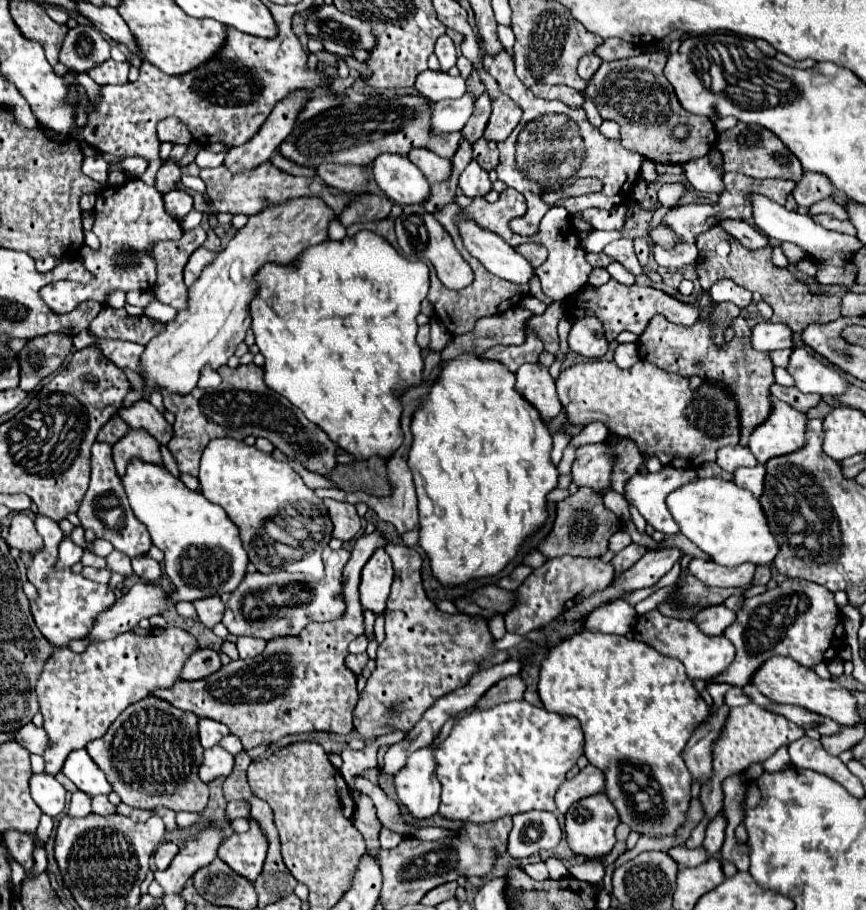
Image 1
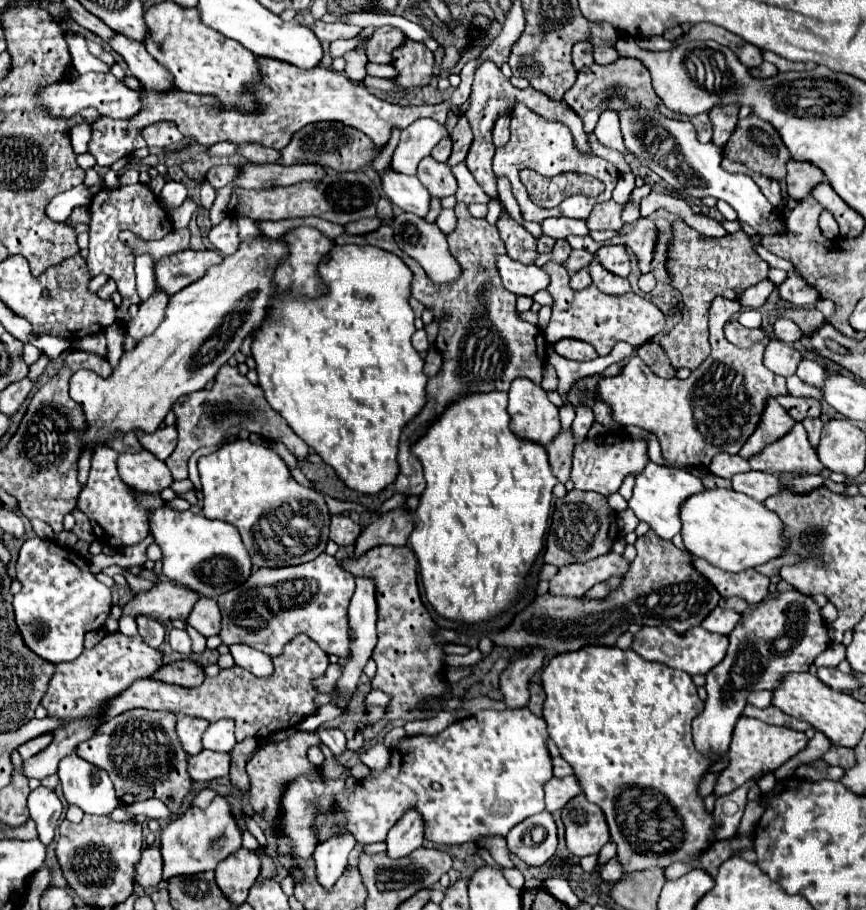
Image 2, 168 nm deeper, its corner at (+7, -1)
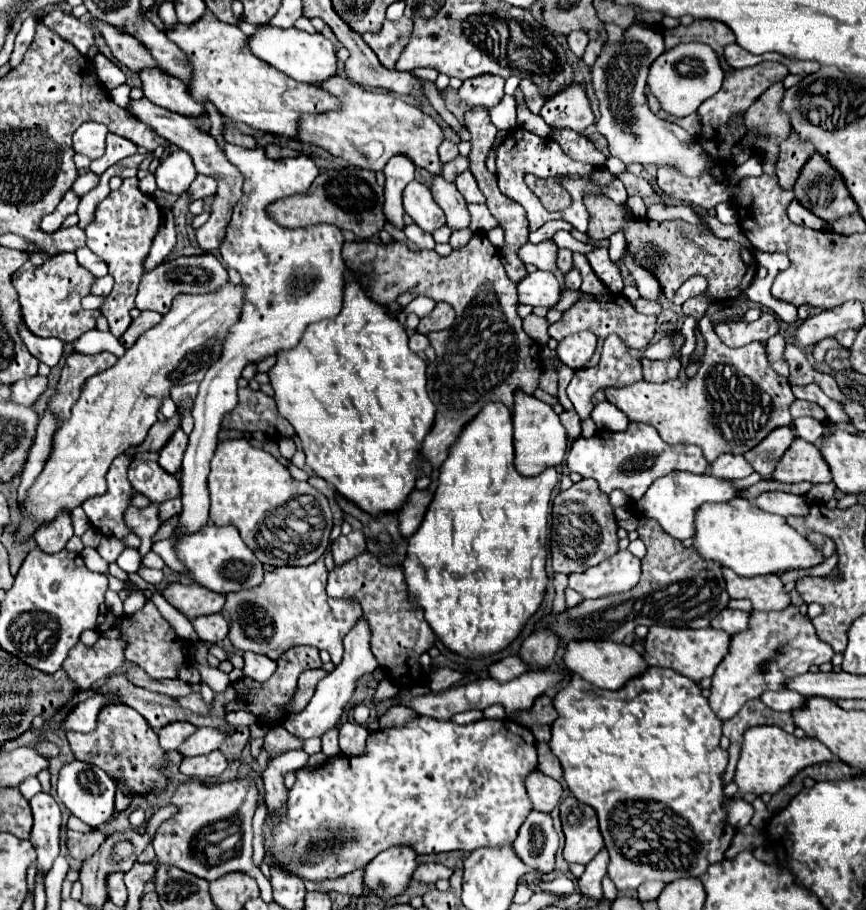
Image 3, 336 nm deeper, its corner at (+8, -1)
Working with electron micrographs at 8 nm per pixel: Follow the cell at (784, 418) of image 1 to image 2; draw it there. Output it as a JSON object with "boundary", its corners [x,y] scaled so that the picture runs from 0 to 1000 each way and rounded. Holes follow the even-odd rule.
{"boundary":[[[925,464],[916,468],[916,473],[897,484],[895,488],[888,488],[876,501],[870,501],[865,505],[867,516],[888,519],[888,521],[948,521],[950,510],[943,503],[943,497],[932,486],[932,475]]]}

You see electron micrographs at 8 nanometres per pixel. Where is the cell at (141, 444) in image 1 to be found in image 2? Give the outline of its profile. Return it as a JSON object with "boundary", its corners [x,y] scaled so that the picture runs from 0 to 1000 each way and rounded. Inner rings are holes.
{"boundary":[[[163,495],[158,499],[140,499],[135,508],[137,523],[161,541],[184,543],[200,532],[197,519],[191,508],[181,505],[174,497]]]}

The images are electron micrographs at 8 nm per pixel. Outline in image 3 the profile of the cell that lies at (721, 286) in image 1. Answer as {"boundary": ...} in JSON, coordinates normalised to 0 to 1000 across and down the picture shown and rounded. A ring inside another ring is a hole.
{"boundary":[[[820,334],[806,356],[815,374],[815,389],[806,411],[797,415],[794,422],[788,422],[781,415],[764,422],[739,418],[723,426],[700,426],[700,440],[716,448],[727,464],[755,468],[764,484],[774,490],[804,488],[820,508],[834,497],[859,499],[882,484],[882,479],[894,470],[912,466],[915,459],[910,446],[917,442],[910,415],[903,415],[889,404],[878,376],[848,385],[829,371],[820,347],[834,341],[834,334]]]}

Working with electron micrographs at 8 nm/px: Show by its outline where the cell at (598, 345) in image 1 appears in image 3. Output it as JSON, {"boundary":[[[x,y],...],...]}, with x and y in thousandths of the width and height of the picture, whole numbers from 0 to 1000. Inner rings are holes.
{"boundary":[[[670,365],[670,367],[658,367],[651,374],[647,374],[642,389],[654,402],[667,407],[677,402],[686,385],[688,385],[688,369],[684,365]]]}

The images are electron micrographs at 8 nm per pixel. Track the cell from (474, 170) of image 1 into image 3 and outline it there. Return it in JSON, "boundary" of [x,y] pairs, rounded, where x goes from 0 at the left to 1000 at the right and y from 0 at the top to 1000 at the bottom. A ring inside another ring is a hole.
{"boundary":[[[543,187],[533,189],[529,196],[527,196],[527,204],[529,204],[529,211],[536,215],[538,222],[550,222],[550,224],[557,224],[559,222],[559,215],[545,193]]]}

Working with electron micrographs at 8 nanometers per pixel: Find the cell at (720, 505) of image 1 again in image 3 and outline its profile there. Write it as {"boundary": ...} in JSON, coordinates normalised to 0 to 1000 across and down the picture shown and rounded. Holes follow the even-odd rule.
{"boundary":[[[859,547],[811,554],[801,565],[799,600],[811,613],[841,622],[855,633],[896,631],[912,624],[938,624],[949,618],[949,607],[915,578],[910,578],[903,567],[882,563]]]}

